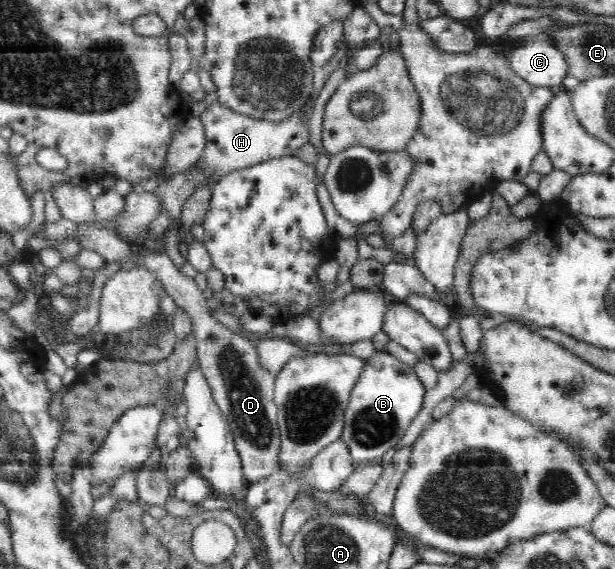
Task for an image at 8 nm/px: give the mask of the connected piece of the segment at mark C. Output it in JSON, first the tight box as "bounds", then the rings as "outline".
{"bounds":[506,33,568,93],"outline":[[[545,33],[528,38],[506,56],[519,77],[531,85],[550,87],[554,93],[568,74],[565,55],[548,41]]]}

